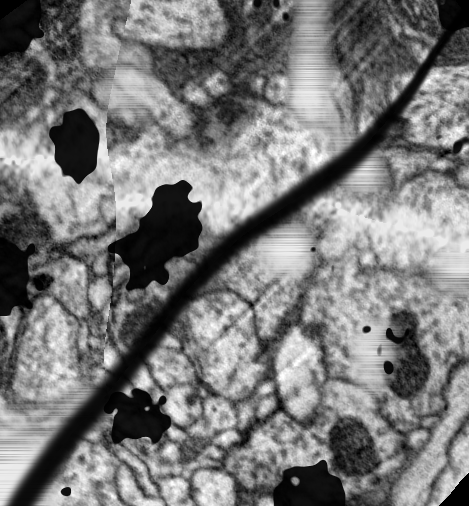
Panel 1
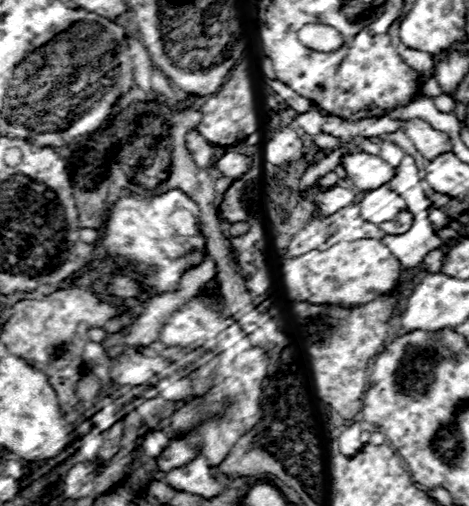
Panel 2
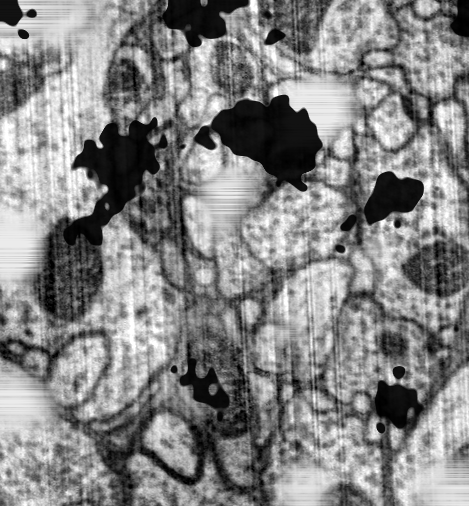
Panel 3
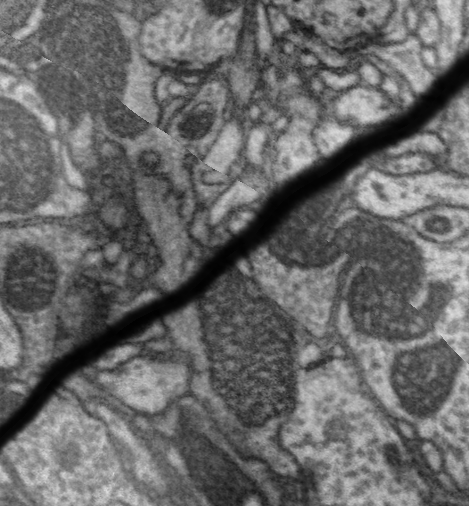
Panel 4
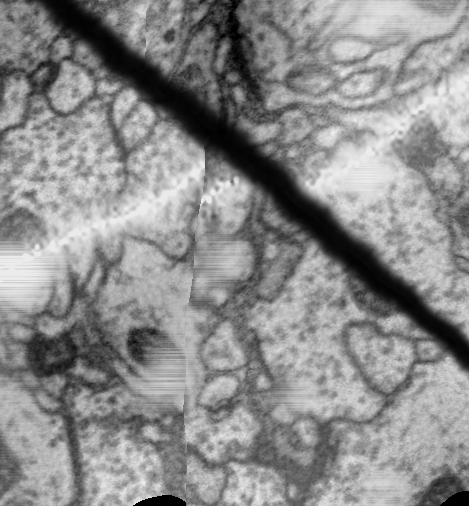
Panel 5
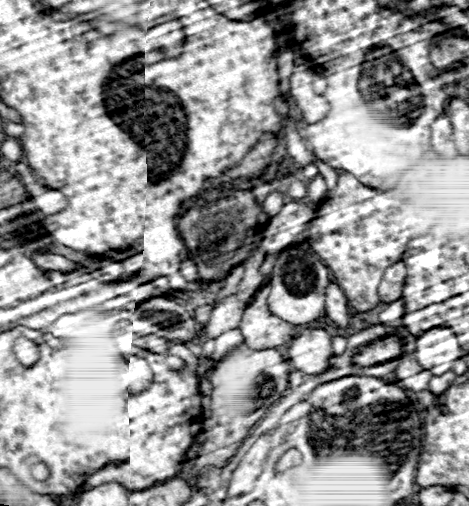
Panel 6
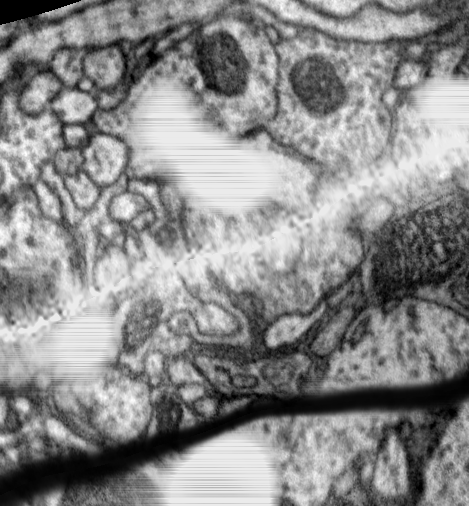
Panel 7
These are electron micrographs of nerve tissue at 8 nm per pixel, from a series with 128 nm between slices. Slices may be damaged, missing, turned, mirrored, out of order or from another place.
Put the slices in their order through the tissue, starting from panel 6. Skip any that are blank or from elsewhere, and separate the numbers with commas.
6, 5, 3, 7, 1, 2, 4

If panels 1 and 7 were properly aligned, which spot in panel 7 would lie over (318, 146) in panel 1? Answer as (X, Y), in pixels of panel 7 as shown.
(459, 339)

